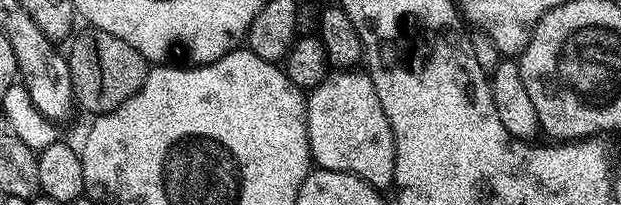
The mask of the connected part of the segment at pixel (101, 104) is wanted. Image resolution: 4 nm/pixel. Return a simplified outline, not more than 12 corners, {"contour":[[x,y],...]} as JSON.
{"contour":[[85,28],[67,50],[89,116],[141,90],[150,63],[119,36]]}

